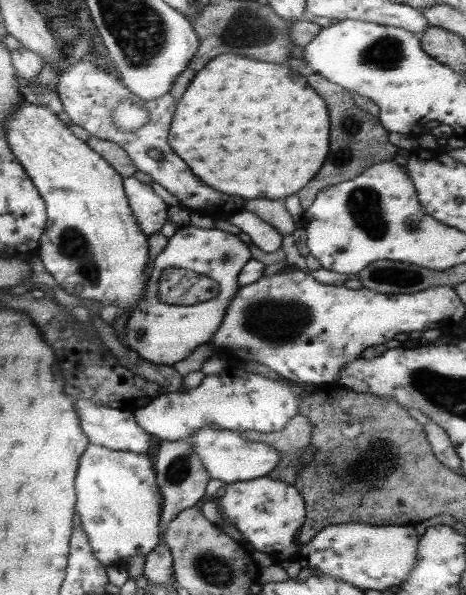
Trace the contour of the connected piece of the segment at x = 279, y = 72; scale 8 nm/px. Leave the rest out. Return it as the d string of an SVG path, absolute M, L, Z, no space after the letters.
M227 53L199 71L195 85L185 93L175 115L171 145L213 189L247 199L291 197L317 177L331 153L331 111L325 99L307 83L307 77L289 65Z

